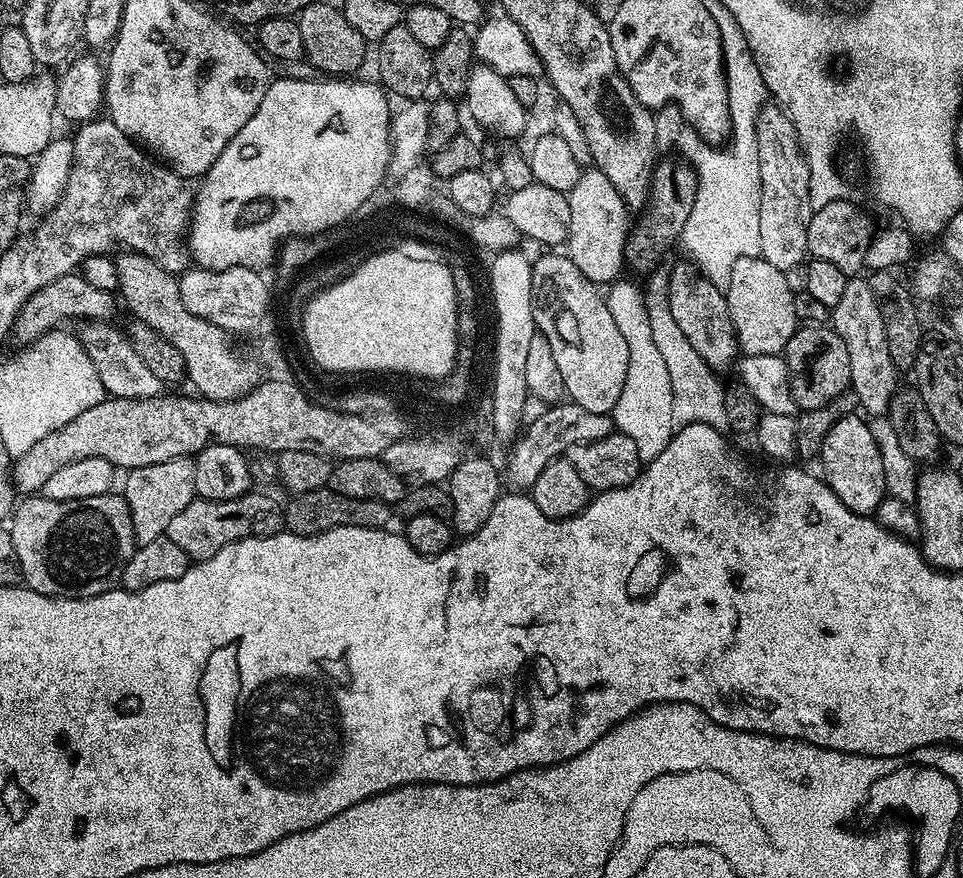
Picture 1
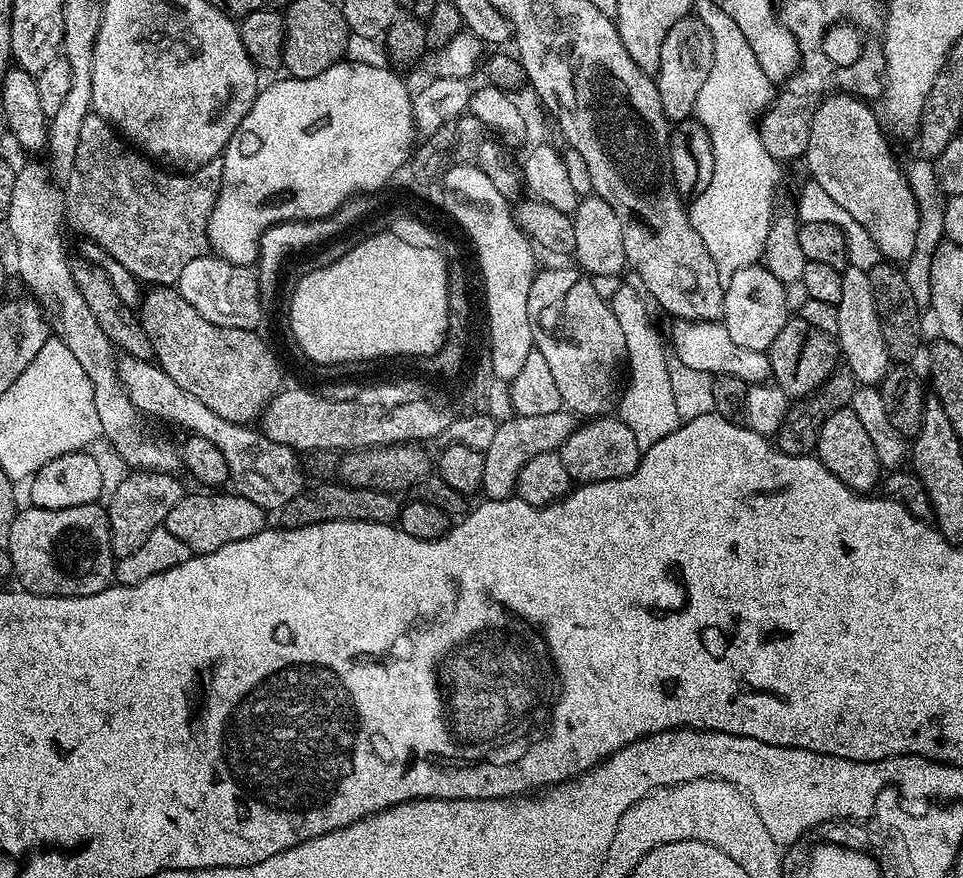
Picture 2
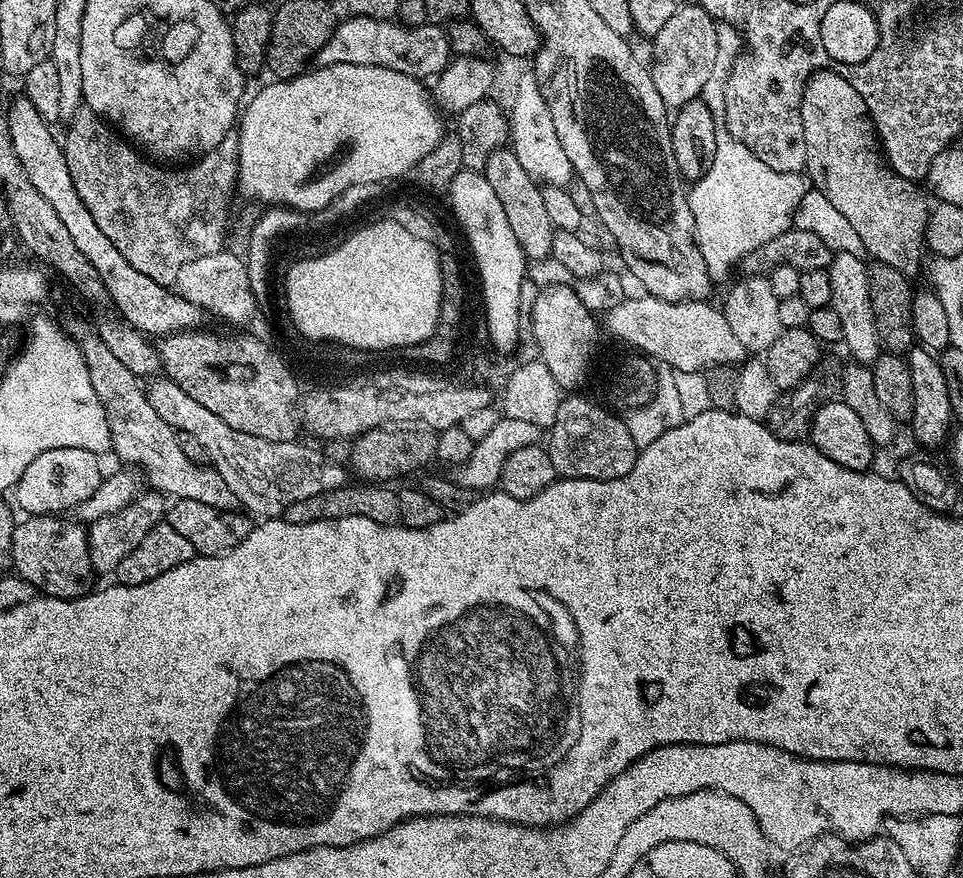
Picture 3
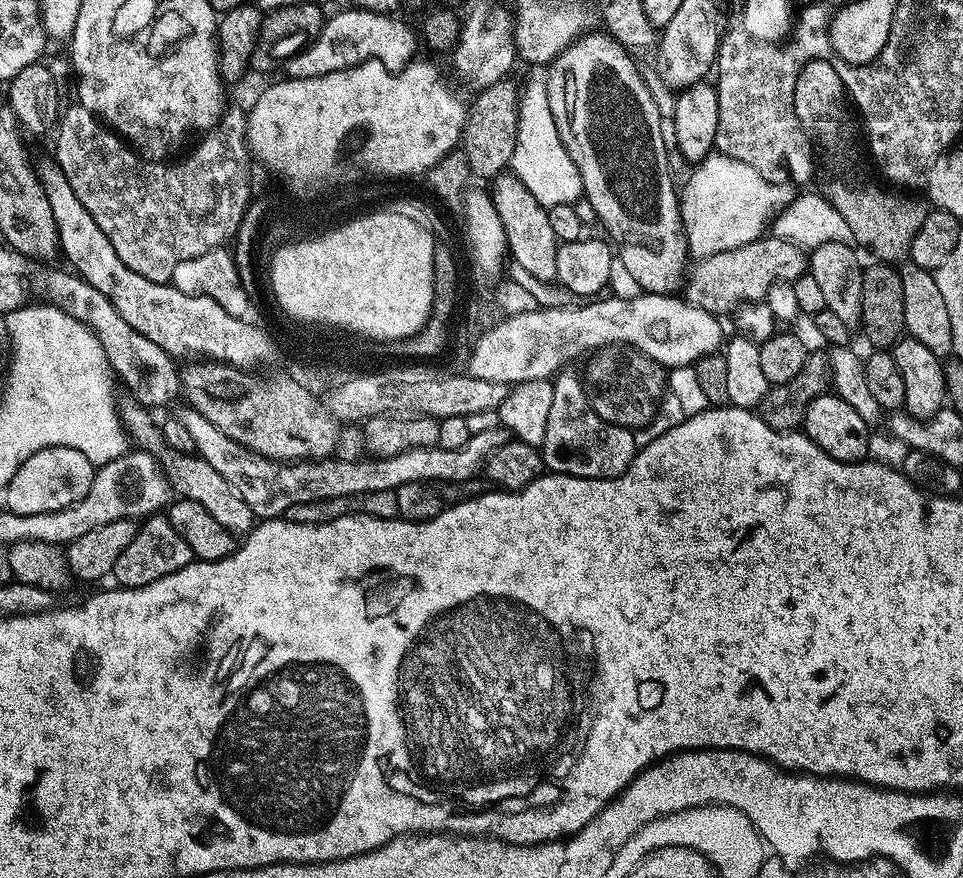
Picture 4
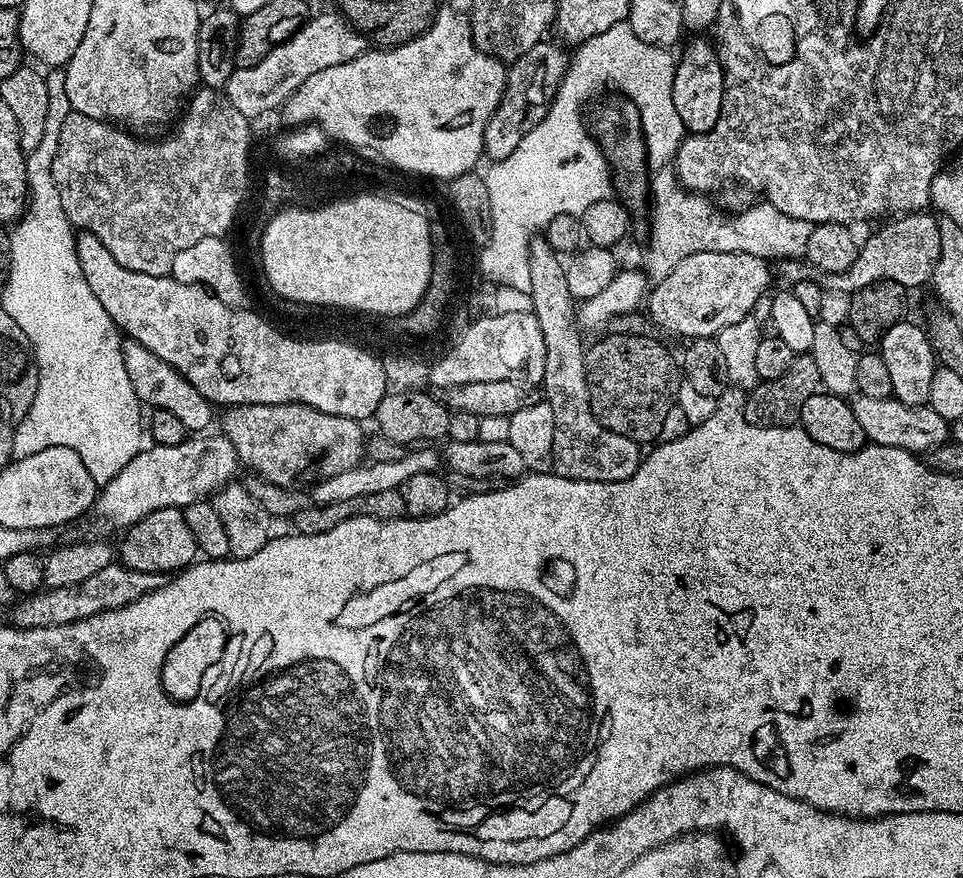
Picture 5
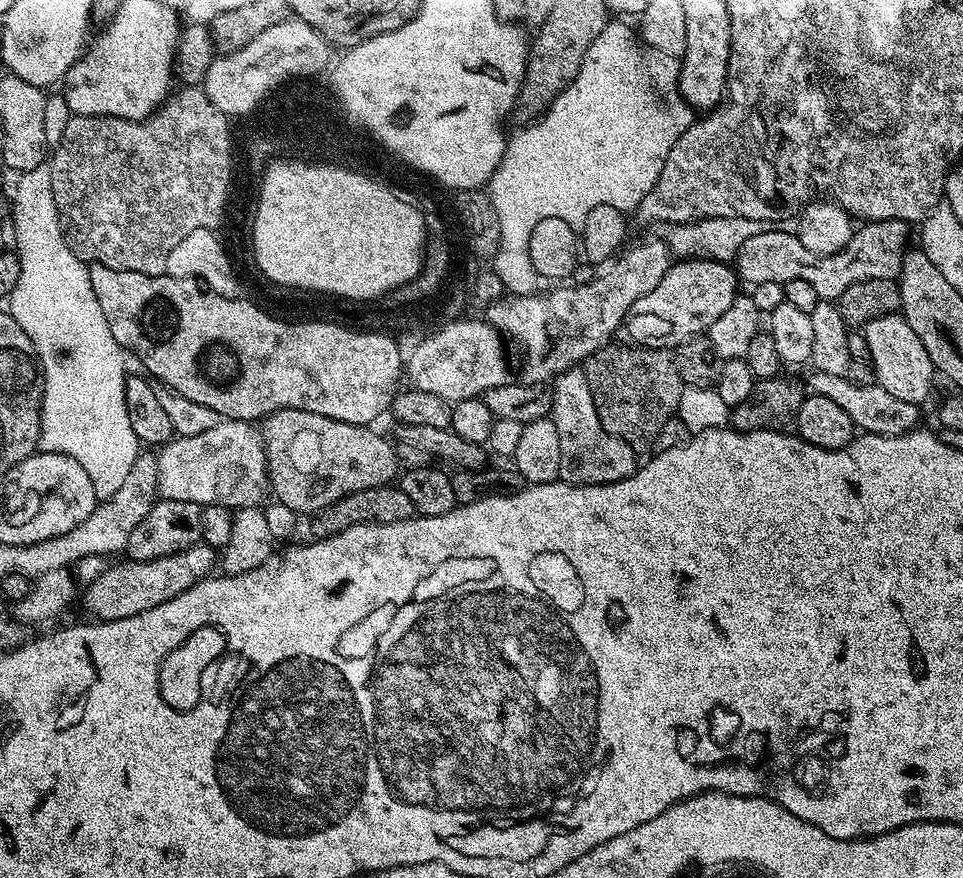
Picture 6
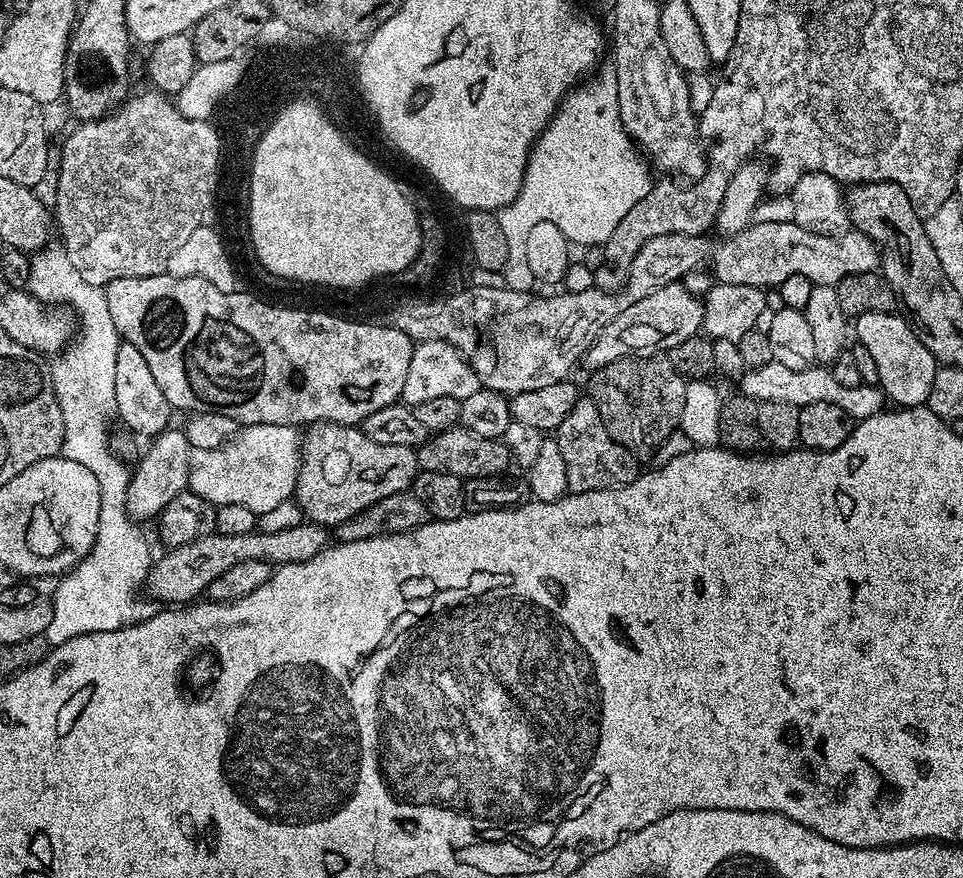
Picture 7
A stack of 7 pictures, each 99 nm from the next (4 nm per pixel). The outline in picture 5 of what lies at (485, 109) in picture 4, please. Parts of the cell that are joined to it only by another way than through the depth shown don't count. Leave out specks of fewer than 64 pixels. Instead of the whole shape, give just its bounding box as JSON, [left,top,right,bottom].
[484,43,570,161]

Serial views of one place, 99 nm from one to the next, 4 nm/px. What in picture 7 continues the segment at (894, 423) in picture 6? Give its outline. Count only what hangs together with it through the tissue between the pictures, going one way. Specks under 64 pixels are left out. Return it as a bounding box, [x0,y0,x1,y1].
[738,359,886,422]

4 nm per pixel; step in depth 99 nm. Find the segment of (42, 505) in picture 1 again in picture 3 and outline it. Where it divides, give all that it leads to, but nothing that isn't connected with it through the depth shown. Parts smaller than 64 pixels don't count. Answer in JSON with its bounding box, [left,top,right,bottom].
[12,515,94,600]

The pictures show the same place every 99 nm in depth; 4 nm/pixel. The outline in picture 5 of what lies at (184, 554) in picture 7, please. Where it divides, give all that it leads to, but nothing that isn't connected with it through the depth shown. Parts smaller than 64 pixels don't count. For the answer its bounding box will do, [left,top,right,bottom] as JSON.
[7,562,166,628]

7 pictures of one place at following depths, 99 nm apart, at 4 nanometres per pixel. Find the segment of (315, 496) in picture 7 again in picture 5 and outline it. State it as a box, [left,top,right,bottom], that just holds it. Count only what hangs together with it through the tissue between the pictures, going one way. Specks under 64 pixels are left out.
[223,404,365,490]

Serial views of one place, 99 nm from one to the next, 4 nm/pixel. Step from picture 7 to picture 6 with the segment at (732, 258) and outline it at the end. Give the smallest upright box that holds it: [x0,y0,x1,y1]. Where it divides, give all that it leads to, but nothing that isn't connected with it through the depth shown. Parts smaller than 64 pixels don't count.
[734,220,910,302]

